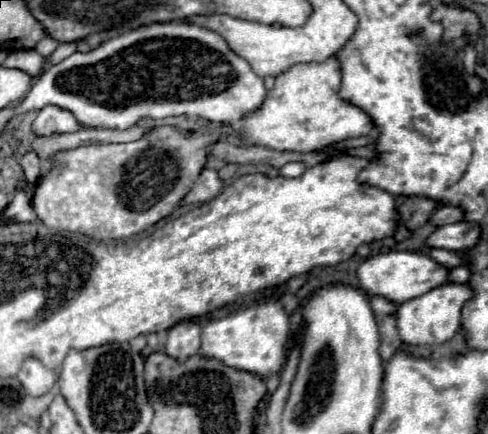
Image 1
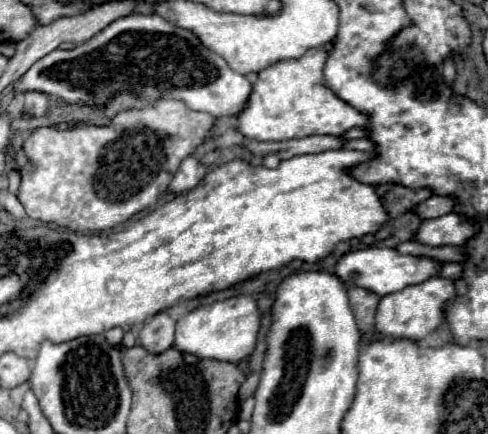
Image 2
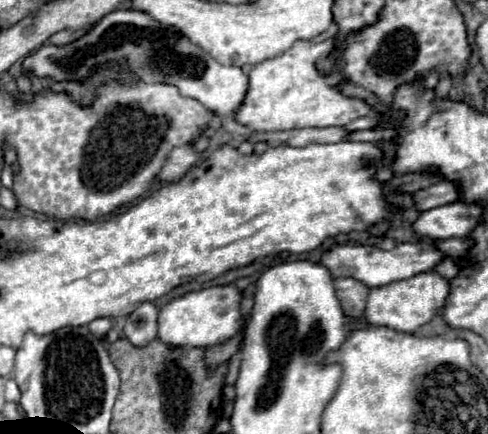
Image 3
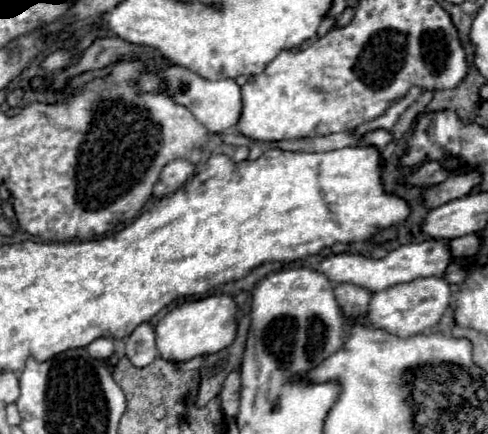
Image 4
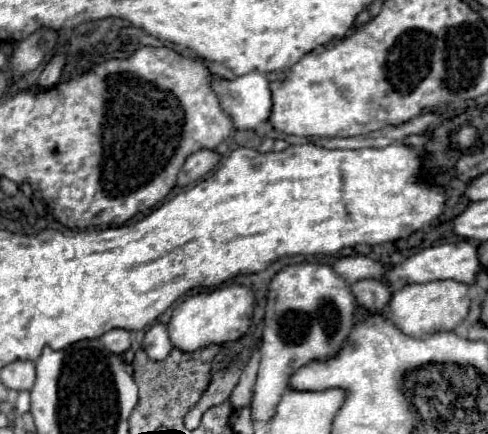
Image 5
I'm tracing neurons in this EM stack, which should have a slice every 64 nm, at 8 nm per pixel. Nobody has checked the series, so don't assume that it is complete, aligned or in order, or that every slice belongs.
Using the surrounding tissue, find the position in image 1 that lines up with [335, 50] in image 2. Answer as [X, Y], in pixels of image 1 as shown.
[356, 56]

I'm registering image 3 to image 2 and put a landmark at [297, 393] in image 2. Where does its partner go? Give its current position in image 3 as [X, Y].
[281, 385]

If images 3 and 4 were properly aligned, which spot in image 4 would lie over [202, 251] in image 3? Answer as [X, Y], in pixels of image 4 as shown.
[199, 266]

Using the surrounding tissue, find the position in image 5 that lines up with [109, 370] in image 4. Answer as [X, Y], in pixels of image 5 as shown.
[123, 361]

